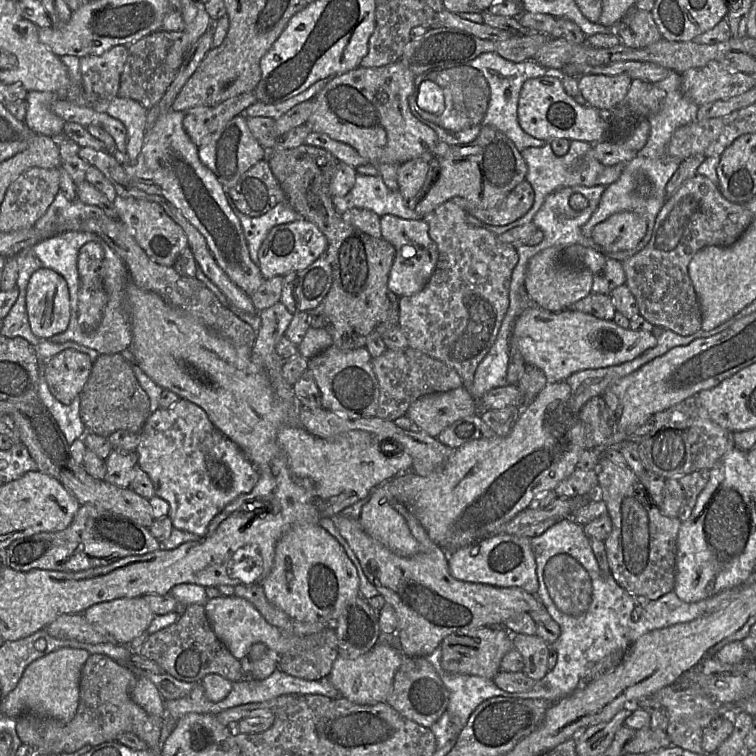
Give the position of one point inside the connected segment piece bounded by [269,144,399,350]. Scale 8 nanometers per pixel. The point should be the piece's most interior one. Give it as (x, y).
(359, 306)

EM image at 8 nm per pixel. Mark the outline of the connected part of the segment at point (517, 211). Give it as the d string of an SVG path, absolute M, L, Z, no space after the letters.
M524 179L517 184L506 198L491 209L481 209L468 200L456 196L450 201L458 205L467 215L472 215L480 221L493 225L507 225L529 211L534 201L534 191L530 183Z

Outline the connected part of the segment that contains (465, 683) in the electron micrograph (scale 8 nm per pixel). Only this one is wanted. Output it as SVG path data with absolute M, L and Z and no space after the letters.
M440 645L426 658L432 663L449 692L446 712L456 728L456 735L463 729L475 708L483 701L496 696L520 698L511 695L514 692L500 689L492 679L446 672L440 663Z

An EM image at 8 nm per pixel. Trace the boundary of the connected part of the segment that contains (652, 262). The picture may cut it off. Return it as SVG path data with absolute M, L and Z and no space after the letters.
M696 174L666 199L647 245L624 260L625 285L634 296L639 315L652 325L682 336L701 329L702 314L697 295L688 275L693 256L706 246L731 246L753 221L754 215L743 204L728 201L718 186Z

